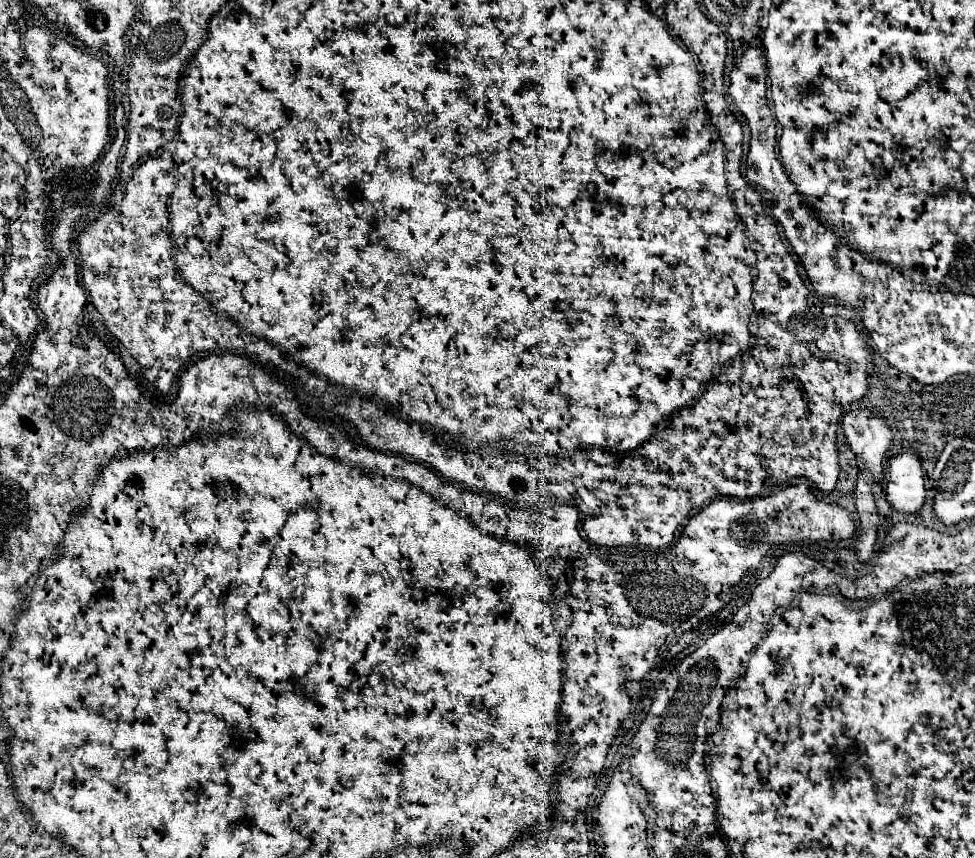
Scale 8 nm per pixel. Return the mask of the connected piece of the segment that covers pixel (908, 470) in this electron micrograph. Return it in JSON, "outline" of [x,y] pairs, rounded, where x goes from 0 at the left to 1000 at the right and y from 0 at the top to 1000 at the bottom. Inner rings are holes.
{"outline":[[[926,528],[912,537],[912,561],[908,565],[910,584],[918,596],[941,598],[949,584],[947,547],[938,528]]]}

